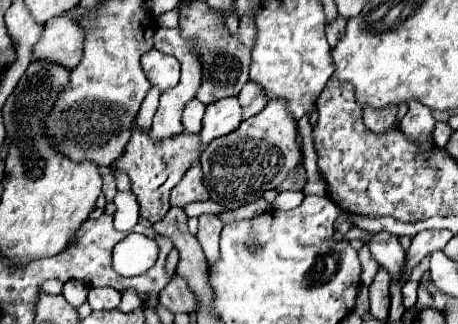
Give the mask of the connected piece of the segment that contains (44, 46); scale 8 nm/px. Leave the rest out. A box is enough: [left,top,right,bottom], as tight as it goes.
[33,16,85,68]

